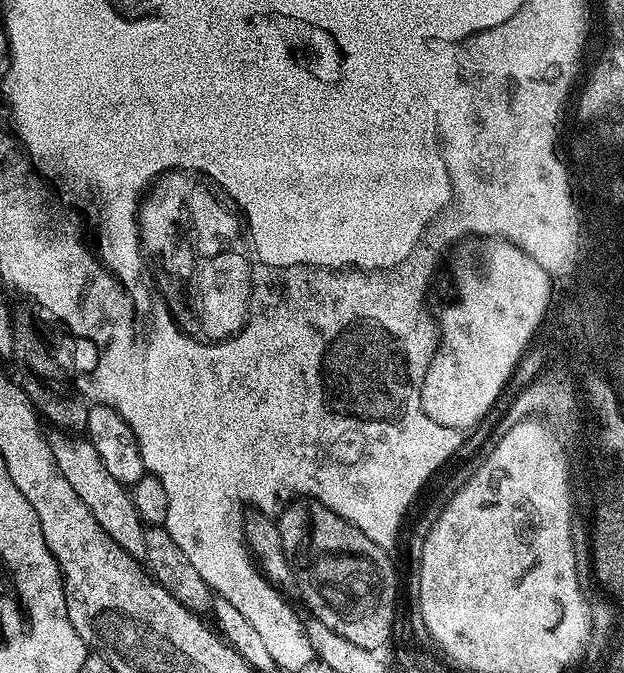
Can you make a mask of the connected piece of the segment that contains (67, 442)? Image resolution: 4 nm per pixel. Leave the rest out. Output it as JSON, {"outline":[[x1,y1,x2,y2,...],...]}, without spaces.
{"outline":[[56,434,56,437,53,435,50,443,54,462,58,470,62,470,62,480,70,482,74,494,78,494,82,502,86,502,86,510,94,514,94,522,98,522,98,526,106,530,106,534,123,552,127,552,133,558,143,557,146,526,136,513,129,489,110,478,110,474,106,474,106,466,102,466,102,460,98,458,94,446,88,443,87,439,69,438,64,434]]}

